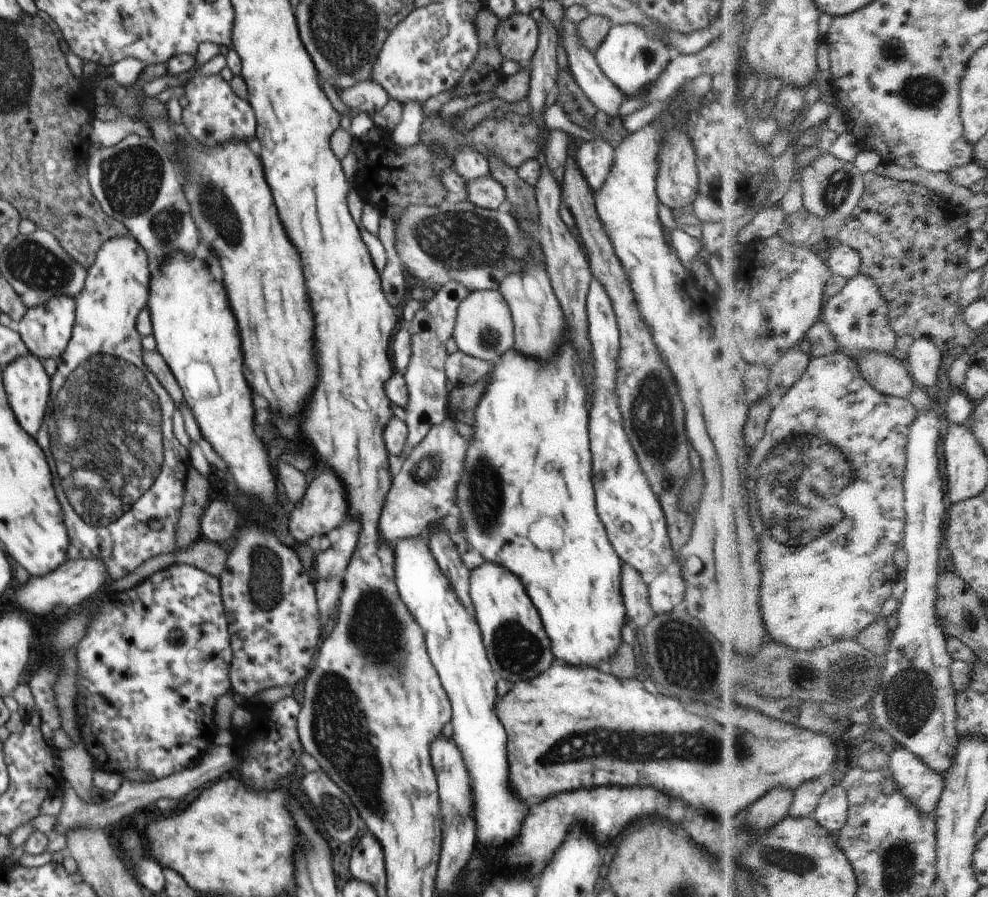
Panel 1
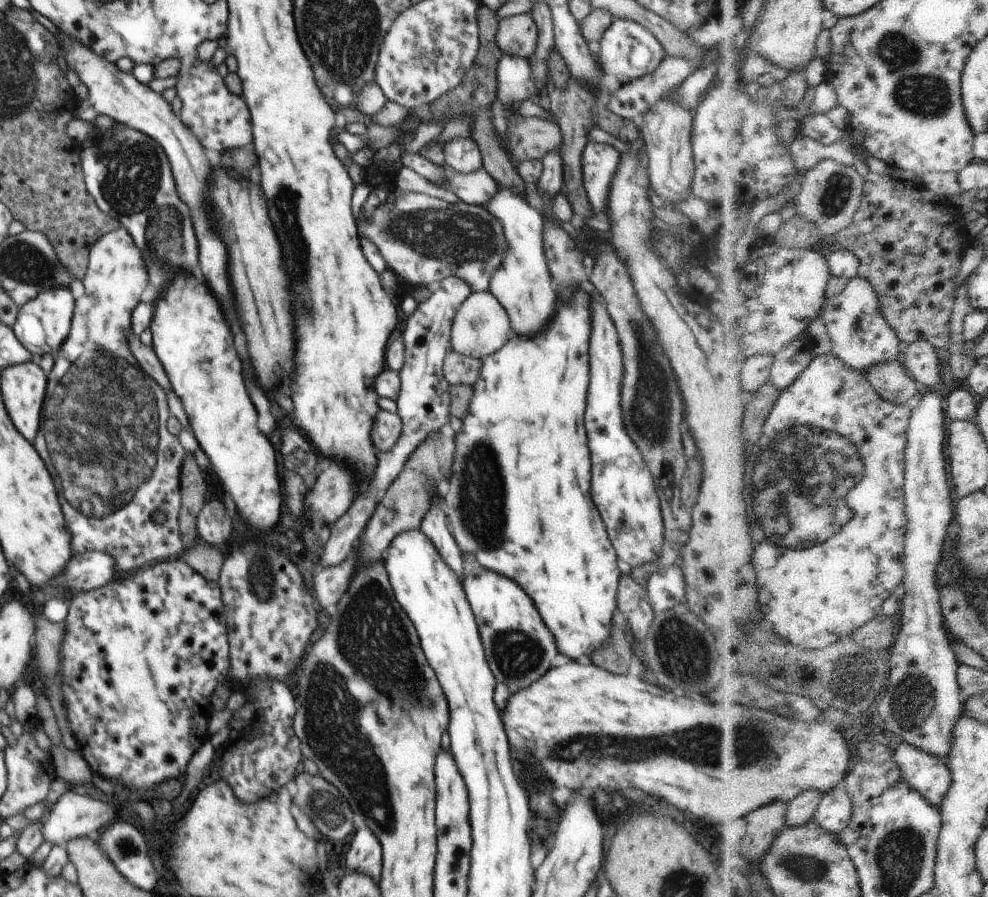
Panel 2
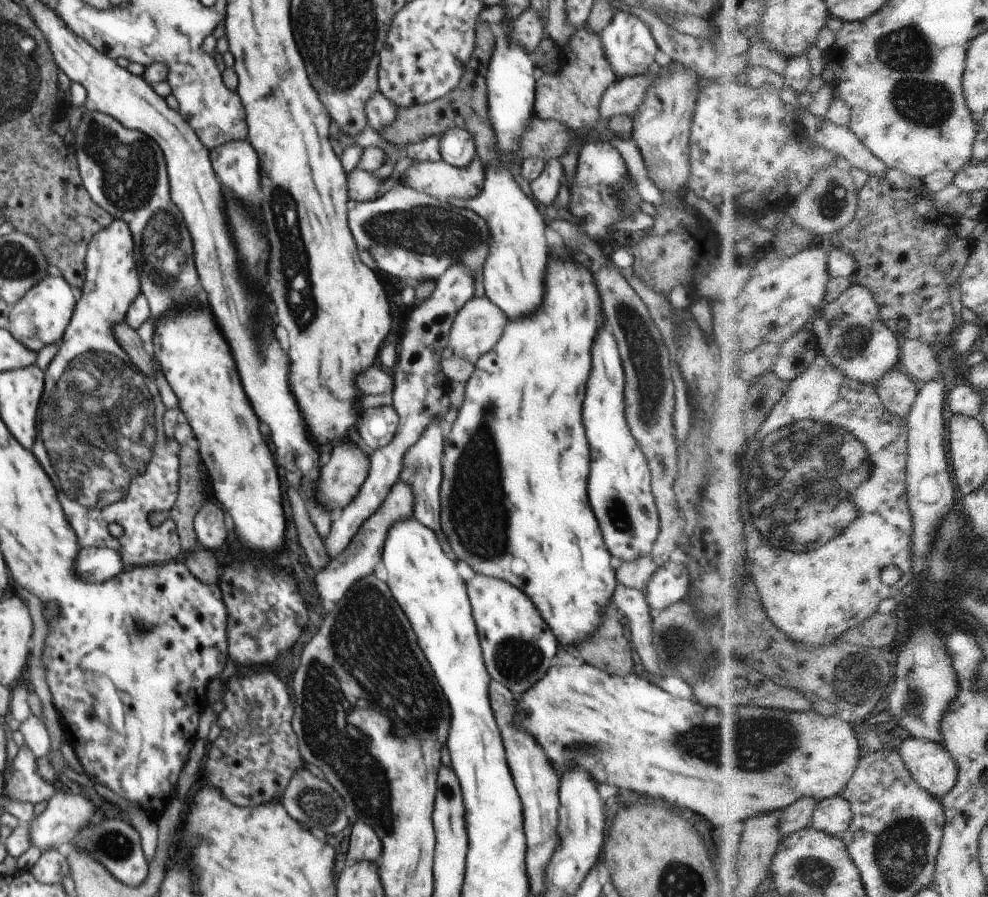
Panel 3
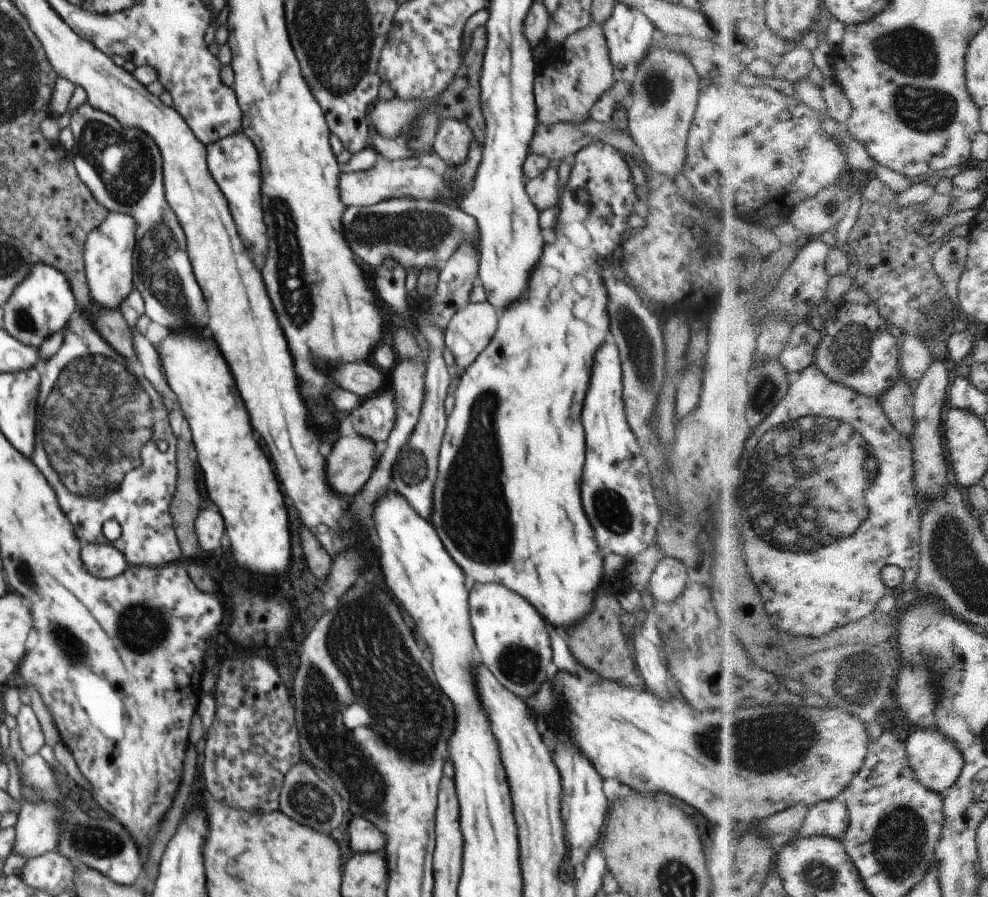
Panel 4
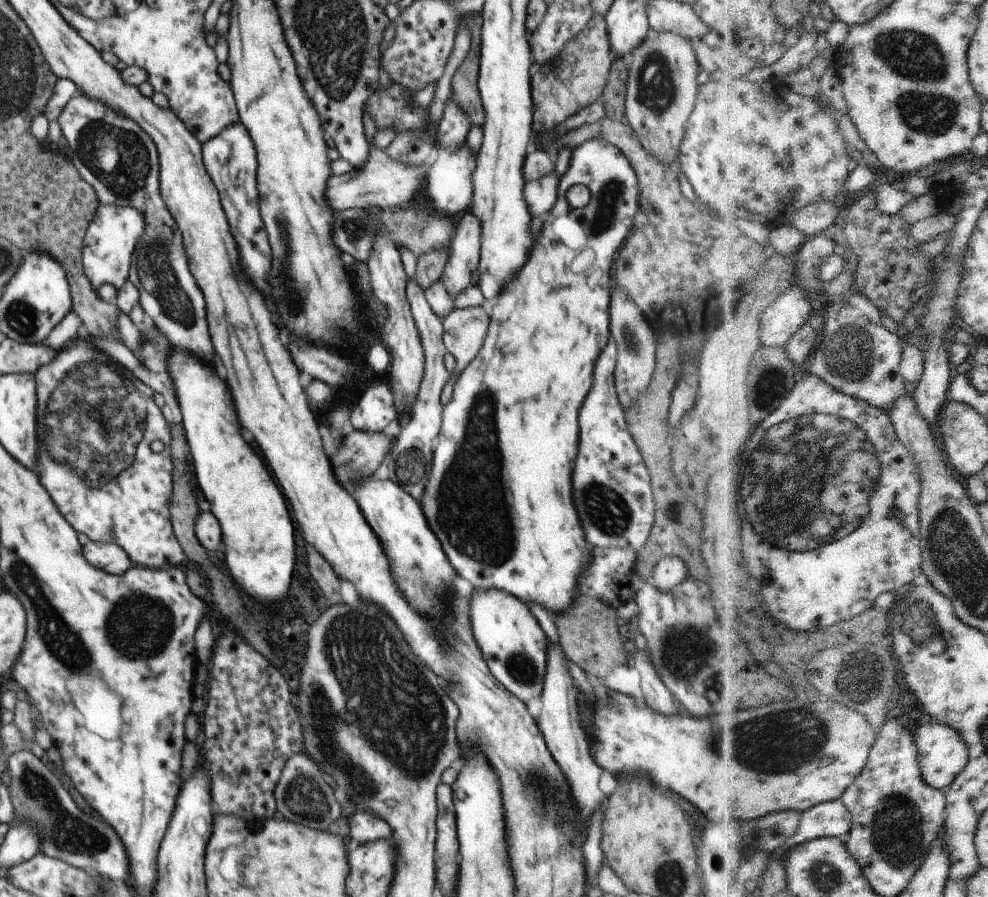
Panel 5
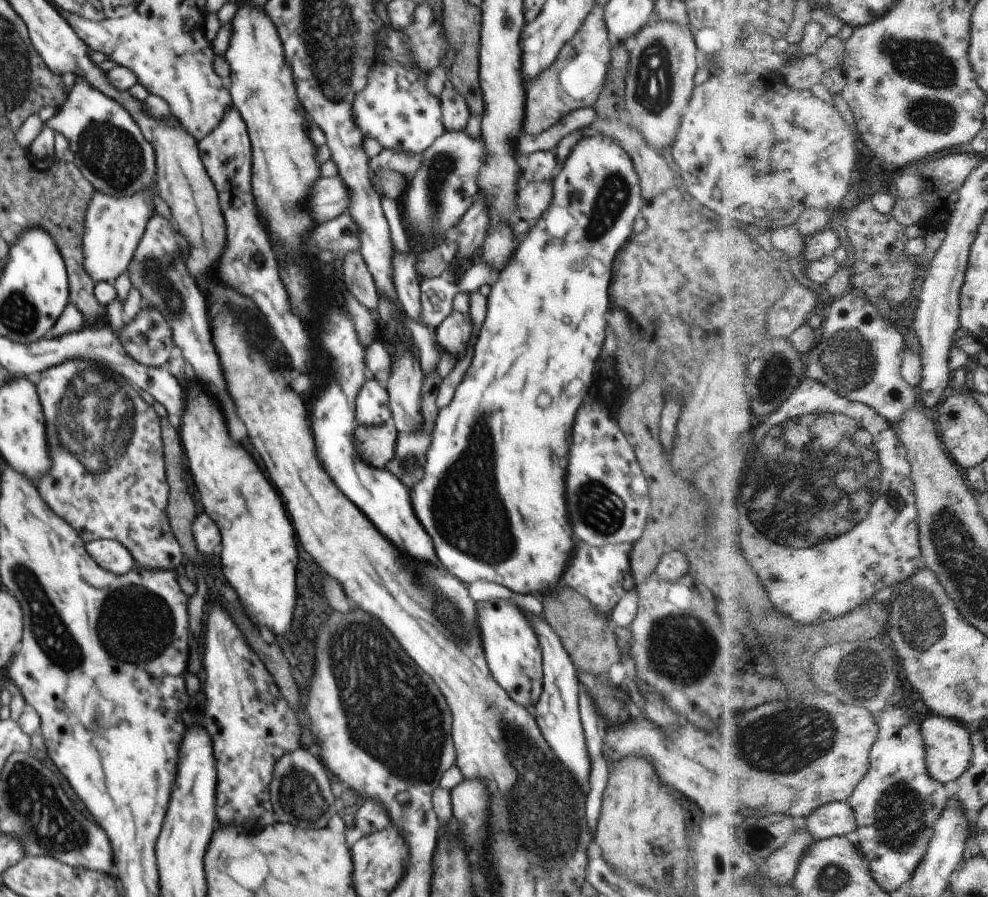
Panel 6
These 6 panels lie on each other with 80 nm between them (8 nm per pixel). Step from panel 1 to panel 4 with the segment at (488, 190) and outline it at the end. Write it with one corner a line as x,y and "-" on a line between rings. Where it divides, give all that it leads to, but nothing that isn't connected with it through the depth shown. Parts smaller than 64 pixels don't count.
475,141
471,142
469,148
468,159
466,159
461,165
450,166
444,162
443,158
440,158
435,152
432,154
421,154
407,159
400,159
394,161
387,161
378,152
377,164
369,170
365,171
350,171
348,174
342,174
340,176
340,196
342,196
342,202
346,206
354,204
354,206
370,206
378,204
386,199
394,197
412,197
413,199
430,199
445,202
452,202
452,198
459,200
461,195
466,196
471,190
474,177
476,176
478,167
481,161
482,147

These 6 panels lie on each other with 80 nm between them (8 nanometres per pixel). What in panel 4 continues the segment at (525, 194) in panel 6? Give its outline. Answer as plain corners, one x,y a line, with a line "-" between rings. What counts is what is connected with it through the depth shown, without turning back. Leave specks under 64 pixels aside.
549,166
540,176
526,180
525,189
539,212
558,205
558,169

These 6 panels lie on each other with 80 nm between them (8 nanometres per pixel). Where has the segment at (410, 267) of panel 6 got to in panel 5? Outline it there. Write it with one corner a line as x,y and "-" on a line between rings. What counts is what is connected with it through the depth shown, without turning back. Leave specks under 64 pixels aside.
407,278
406,294
425,352
425,369
419,384
419,391
411,406
410,420
400,431
391,446
389,456
386,457
386,462
384,462
386,470
382,466
380,472
374,474
374,478
378,478
378,480
388,478
388,480
396,482
398,486
402,487
402,490
405,490
417,501
421,500
432,472
433,450
442,424
441,394
446,383
452,378
448,369
444,367
444,354
447,350
443,341
443,321
433,313
424,293
415,280
409,281

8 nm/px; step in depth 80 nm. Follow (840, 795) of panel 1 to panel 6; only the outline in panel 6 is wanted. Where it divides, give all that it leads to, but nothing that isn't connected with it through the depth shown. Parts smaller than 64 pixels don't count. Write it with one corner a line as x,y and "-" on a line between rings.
833,802
812,813
804,826
815,839
845,837
858,830
858,817
854,807
847,802

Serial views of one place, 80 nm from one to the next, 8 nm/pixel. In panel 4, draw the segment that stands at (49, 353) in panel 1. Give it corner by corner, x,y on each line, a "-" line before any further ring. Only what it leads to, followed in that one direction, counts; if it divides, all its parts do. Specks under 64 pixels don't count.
36,263
31,273
14,289
9,301
2,306
3,328
17,341
38,349
49,336
64,330
78,310
75,300
68,279
58,269
46,263

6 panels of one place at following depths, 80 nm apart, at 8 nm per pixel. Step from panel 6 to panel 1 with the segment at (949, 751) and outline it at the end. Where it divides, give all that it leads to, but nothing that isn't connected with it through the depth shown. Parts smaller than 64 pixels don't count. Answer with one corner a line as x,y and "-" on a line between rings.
906,746
892,753
890,770
894,772
895,781
898,783
898,790
904,796
907,796
914,806
919,807
925,813
932,814
937,812
947,787
946,776
941,775
939,772
934,772
926,764
925,759
914,754
914,751
911,751

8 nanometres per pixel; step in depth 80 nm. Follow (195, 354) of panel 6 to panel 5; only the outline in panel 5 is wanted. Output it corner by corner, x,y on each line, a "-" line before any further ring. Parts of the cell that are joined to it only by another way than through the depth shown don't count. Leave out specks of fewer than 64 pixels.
82,93
74,96
68,102
57,121
60,123
63,135
68,139
72,151
70,159
73,165
78,174
81,174
81,177
94,187
99,202
108,206
132,207
144,217
144,232
134,249
128,278
139,290
143,311
155,322
161,334
165,335
172,347
184,351
188,350
188,352
200,356
202,360
212,362
216,358
216,354
212,350
212,342
210,342
210,334
208,334
204,296
202,296
200,288
196,286
194,276
188,270
188,260
186,260
184,242
182,242
183,234
180,234
176,221
160,194
160,183
158,182
159,152
156,152
154,142
150,140
150,136
144,132
144,129
140,128
134,121
114,112
101,102
93,101

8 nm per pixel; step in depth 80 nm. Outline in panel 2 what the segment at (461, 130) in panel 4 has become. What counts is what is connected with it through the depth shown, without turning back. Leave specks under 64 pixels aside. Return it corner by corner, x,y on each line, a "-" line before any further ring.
454,138
443,146
445,166
464,174
483,168
483,160
477,142
471,138

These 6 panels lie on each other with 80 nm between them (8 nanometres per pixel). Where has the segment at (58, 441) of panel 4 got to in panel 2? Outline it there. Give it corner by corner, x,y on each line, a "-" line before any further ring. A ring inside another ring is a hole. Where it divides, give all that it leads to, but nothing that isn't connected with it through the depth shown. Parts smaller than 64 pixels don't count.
122,226
122,228
102,235
90,249
88,260
85,277
81,280
82,284
84,284
84,294
75,300
70,332
55,356
53,369
47,374
47,393
44,397
43,410
40,414
40,428
36,433
36,438
34,438
34,448
40,452
42,460
46,462
46,468
54,482
60,506
62,506
64,516
66,516
66,526
72,534
71,548
74,550
74,554
77,555
86,551
108,553
115,558
116,572
119,575
123,575
130,573
135,568
147,566
154,560
168,561
178,558
185,550
181,533
179,532
179,510
181,507
181,480
179,476
187,452
179,443
177,435
168,431
168,418
172,414
167,401
167,392
140,368
139,362
134,358
134,354
130,350
128,335
132,332
130,327
132,311
140,304
142,294
150,284
149,274
147,273
141,250
138,250
131,234
-
156,512
162,512
166,516
166,520
160,522
160,524
152,521
152,515
156,514

